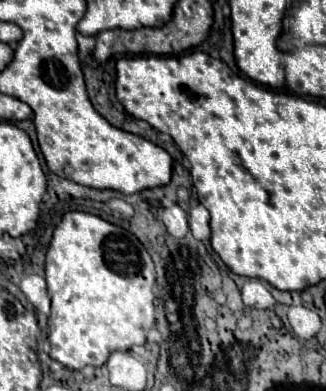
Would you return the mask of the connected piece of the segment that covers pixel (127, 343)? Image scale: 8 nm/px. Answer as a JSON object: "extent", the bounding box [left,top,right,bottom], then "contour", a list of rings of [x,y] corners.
{"extent":[45,212,155,370],"contour":[[[67,212],[63,216],[63,220],[57,224],[53,240],[49,244],[47,250],[47,262],[45,262],[45,278],[47,278],[47,288],[49,288],[49,296],[51,296],[51,316],[49,316],[49,342],[51,342],[51,352],[49,356],[57,362],[61,362],[63,366],[67,366],[69,370],[83,370],[85,366],[103,366],[109,358],[111,352],[115,350],[129,350],[131,346],[141,346],[145,344],[145,336],[147,332],[155,326],[155,310],[153,310],[153,284],[155,284],[155,268],[153,268],[153,260],[147,254],[145,246],[127,230],[113,226],[93,214],[87,212]]]}

